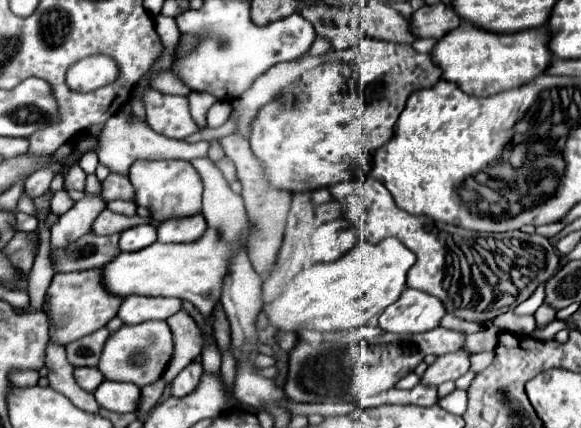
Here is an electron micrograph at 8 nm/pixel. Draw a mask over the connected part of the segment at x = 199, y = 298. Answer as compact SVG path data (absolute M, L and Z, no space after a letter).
M207 228L205 236L191 244L155 242L137 252L121 252L115 260L101 268L101 278L105 290L113 296L173 296L179 300L189 300L209 320L213 314L213 306L221 296L221 282L227 272L231 254L231 244L225 244L223 240L219 240L215 230Z

